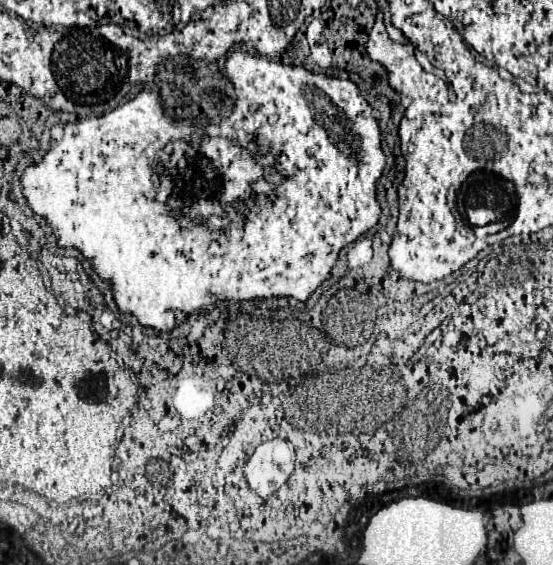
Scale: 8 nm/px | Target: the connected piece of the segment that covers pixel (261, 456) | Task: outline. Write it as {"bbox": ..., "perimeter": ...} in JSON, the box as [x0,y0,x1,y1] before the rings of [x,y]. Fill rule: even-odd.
{"bbox":[245,439,295,497],"perimeter":[[[287,439],[261,443],[245,465],[245,479],[259,497],[269,497],[287,483],[295,465],[295,447]]]}

